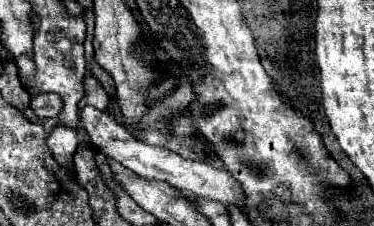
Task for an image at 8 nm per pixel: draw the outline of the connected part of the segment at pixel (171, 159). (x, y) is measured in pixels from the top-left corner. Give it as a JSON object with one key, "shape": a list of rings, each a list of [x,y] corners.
{"shape":[[[85,106],[81,110],[81,122],[83,122],[83,128],[89,134],[91,142],[99,148],[99,152],[103,152],[107,158],[117,160],[119,164],[127,166],[129,170],[137,172],[139,176],[169,182],[173,188],[177,188],[177,190],[181,190],[189,196],[219,200],[225,206],[229,206],[229,204],[241,206],[243,204],[243,194],[241,194],[241,188],[239,188],[237,180],[223,166],[197,162],[197,160],[187,160],[187,158],[181,158],[179,154],[175,154],[167,148],[147,146],[141,140],[133,140],[133,134],[129,130],[119,126],[107,112],[97,110],[93,106]]]}

